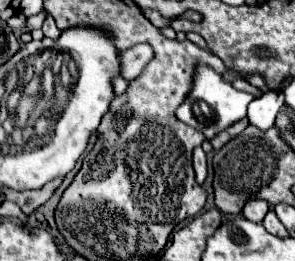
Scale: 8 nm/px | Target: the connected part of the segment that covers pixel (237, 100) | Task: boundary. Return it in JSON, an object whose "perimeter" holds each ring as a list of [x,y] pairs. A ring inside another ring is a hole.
{"perimeter":[[[199,66],[195,70],[195,80],[193,80],[193,90],[189,92],[187,100],[177,108],[177,118],[195,130],[203,132],[207,140],[215,138],[219,132],[227,130],[235,122],[247,118],[247,106],[253,100],[251,94],[235,90],[231,84],[227,84],[217,72],[213,72],[207,66]]]}

